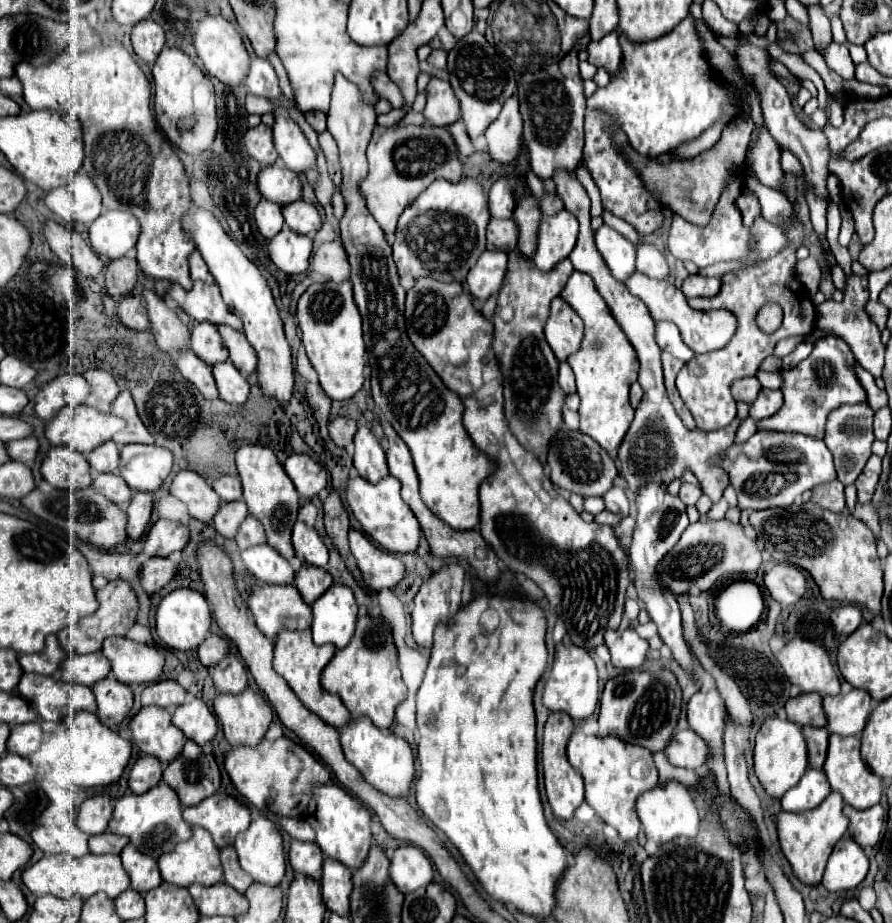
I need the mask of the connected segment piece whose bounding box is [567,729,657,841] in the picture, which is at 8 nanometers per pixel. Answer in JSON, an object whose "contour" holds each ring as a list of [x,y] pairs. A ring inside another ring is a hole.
{"contour":[[[575,729],[567,743],[567,757],[585,779],[585,801],[607,825],[619,831],[621,839],[635,839],[641,831],[641,821],[635,813],[635,801],[641,793],[657,787],[657,769],[653,765],[651,753],[637,745],[625,745],[613,735],[597,737]]]}

